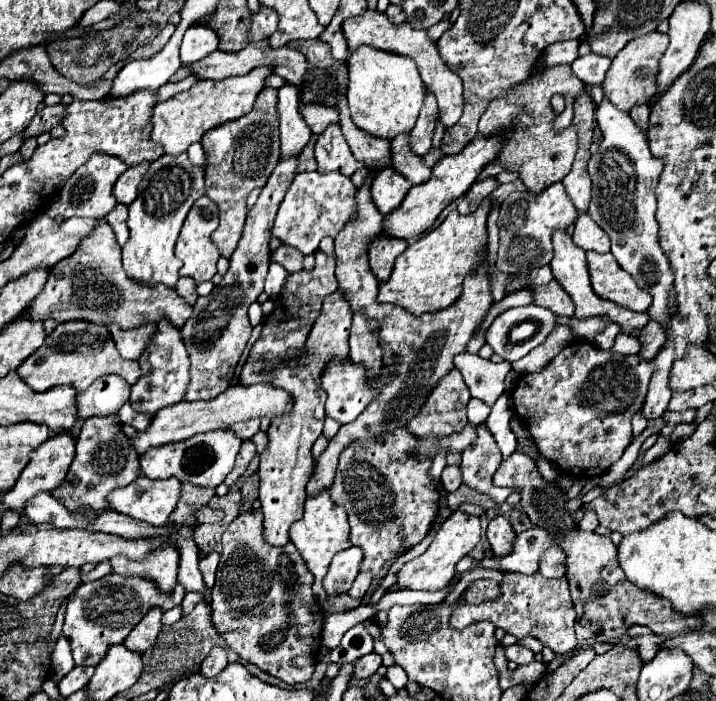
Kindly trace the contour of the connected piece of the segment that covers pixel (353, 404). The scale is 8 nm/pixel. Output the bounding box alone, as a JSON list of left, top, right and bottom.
[321,359,391,423]

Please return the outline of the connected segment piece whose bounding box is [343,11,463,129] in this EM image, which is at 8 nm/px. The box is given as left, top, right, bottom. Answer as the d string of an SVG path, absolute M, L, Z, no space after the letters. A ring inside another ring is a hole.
M365 11L359 17L349 17L347 21L343 21L343 35L347 41L347 49L355 51L361 45L369 45L375 49L383 49L383 51L391 51L403 57L409 57L417 63L417 69L421 73L421 79L425 83L425 87L435 95L437 105L439 105L439 123L449 129L453 127L463 111L463 89L461 89L461 79L443 63L443 59L439 57L437 45L433 41L427 39L425 31L417 31L407 23L401 25L393 25L389 23L389 19L385 17L385 13L379 11Z

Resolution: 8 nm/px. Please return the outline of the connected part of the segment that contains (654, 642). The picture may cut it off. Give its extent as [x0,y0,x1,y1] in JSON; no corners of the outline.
[627,625,663,661]

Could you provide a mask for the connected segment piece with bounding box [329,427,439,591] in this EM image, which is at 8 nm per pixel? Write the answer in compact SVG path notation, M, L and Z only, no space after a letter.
M399 427L395 433L387 433L381 441L353 443L339 457L337 475L335 475L333 485L329 487L334 503L339 503L347 509L349 525L351 525L349 541L355 547L363 549L363 561L359 565L359 573L373 575L369 591L377 591L381 587L383 579L379 579L379 573L383 565L387 563L387 559L393 559L397 553L401 553L403 547L413 547L419 541L423 541L437 515L439 493L435 489L435 483L427 475L431 463L429 461L421 463L421 461L413 461L411 457L407 457L411 449L415 449L415 437L405 427Z

